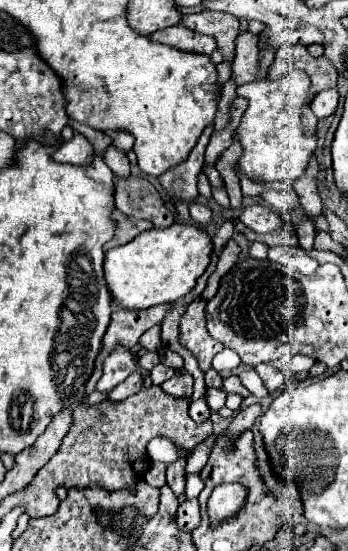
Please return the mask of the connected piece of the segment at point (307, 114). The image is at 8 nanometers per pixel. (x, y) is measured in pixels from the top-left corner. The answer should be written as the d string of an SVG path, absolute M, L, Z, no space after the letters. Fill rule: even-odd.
M307 104L307 108L303 108L303 132L315 132L315 130L317 130L317 118Z

